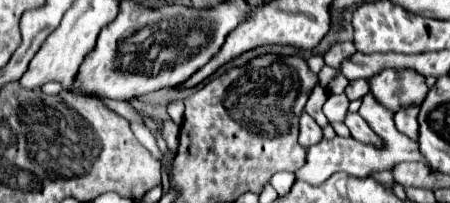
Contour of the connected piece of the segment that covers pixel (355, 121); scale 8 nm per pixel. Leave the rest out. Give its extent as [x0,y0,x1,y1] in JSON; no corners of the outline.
[344,113,384,147]

